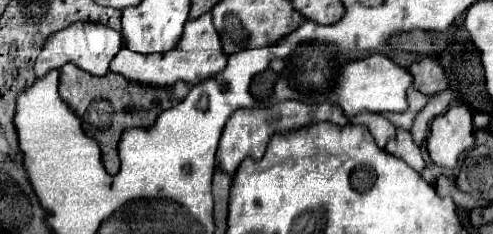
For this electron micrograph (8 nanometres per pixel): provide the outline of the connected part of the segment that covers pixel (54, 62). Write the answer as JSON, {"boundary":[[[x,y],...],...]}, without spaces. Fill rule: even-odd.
{"boundary":[[[75,22],[49,36],[35,62],[35,74],[37,78],[43,78],[47,72],[59,70],[63,64],[73,62],[75,66],[93,76],[105,76],[105,72],[109,70],[109,62],[119,50],[121,50],[121,32],[99,22]]]}

